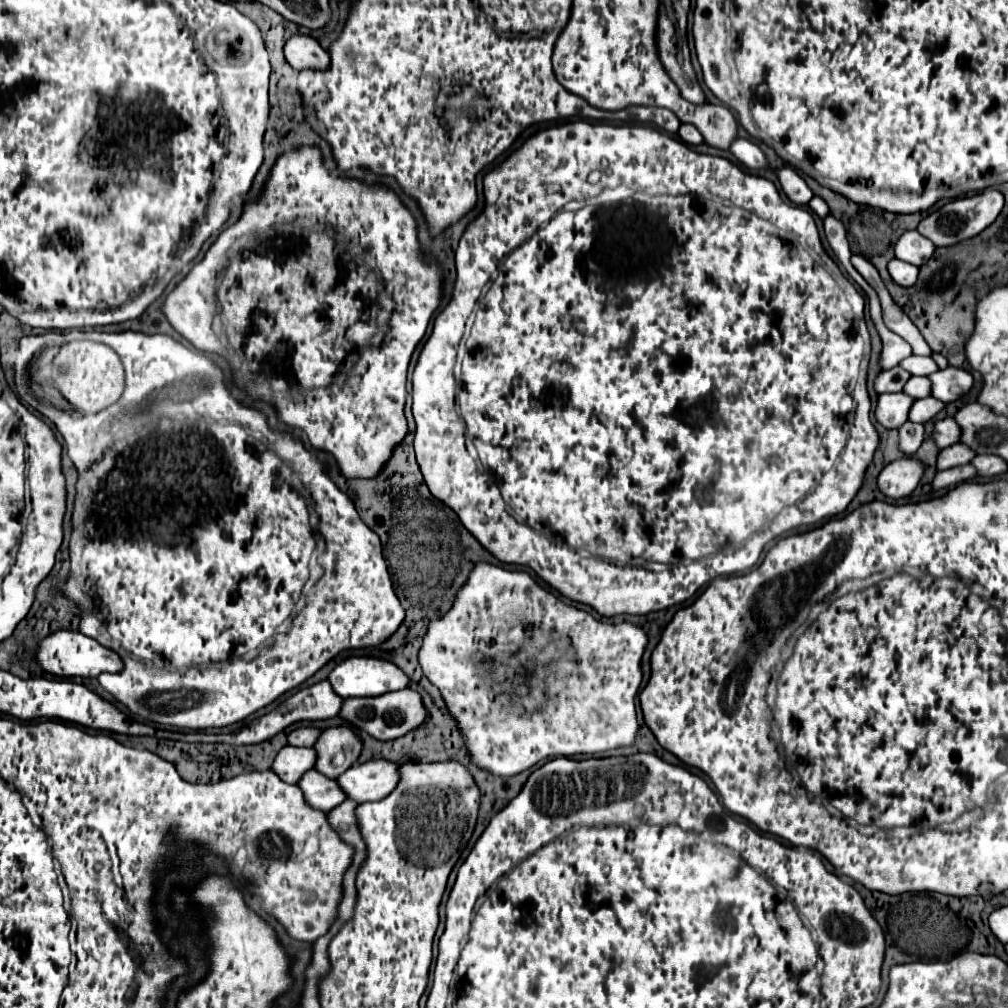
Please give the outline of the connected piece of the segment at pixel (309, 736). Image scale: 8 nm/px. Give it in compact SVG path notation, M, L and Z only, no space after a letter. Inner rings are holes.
M299 727L287 735L287 743L297 747L313 747L315 737L319 737L319 733L321 731L315 727Z

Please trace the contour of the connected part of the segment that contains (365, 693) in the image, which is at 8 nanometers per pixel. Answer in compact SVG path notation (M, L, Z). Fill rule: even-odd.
M349 657L329 673L333 691L347 697L377 697L389 691L399 691L409 685L403 671L389 661L373 657Z

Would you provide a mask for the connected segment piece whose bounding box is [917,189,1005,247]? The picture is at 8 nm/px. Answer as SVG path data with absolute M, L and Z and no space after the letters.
M985 189L973 197L963 197L963 199L955 199L947 205L943 205L941 209L929 213L917 227L917 231L927 237L929 241L935 243L935 247L947 247L947 245L955 245L963 239L969 239L969 237L975 237L979 235L985 227L989 227L997 215L1001 213L1003 209L1003 195L997 191L997 189Z

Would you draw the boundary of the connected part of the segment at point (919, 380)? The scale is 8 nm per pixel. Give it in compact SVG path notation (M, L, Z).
M911 377L907 381L907 385L903 387L903 393L911 395L913 399L921 399L921 397L929 395L929 389L931 389L931 385L929 385L927 377Z

